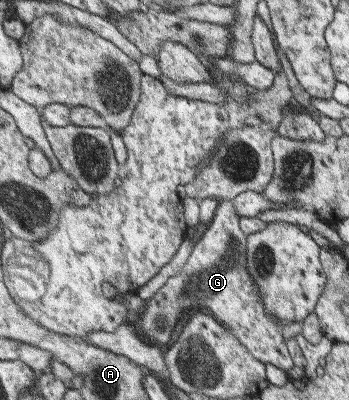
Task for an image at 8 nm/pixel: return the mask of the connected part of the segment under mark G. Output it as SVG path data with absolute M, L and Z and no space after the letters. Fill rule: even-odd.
M230 200L217 201L206 231L201 237L193 239L191 253L188 255L186 263L182 266L181 272L168 278L166 283L159 289L158 294L146 300L144 311L138 315L134 323L138 331L145 334L145 338L148 338L152 345L165 347L169 339L172 338L172 331L176 330L176 326L180 326L180 318L184 318L184 310L188 310L189 307L206 307L212 312L214 320L225 326L231 336L234 336L242 346L249 350L253 358L256 358L264 365L270 364L282 371L290 370L293 363L281 336L283 325L280 324L278 318L268 315L259 287L254 286L251 273L247 269L245 242L248 235L239 229L239 216Z

